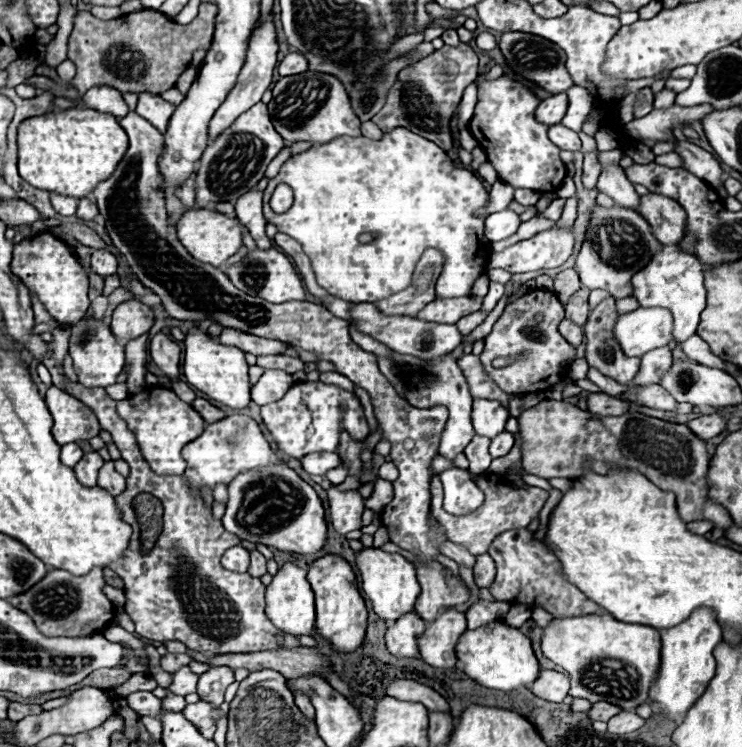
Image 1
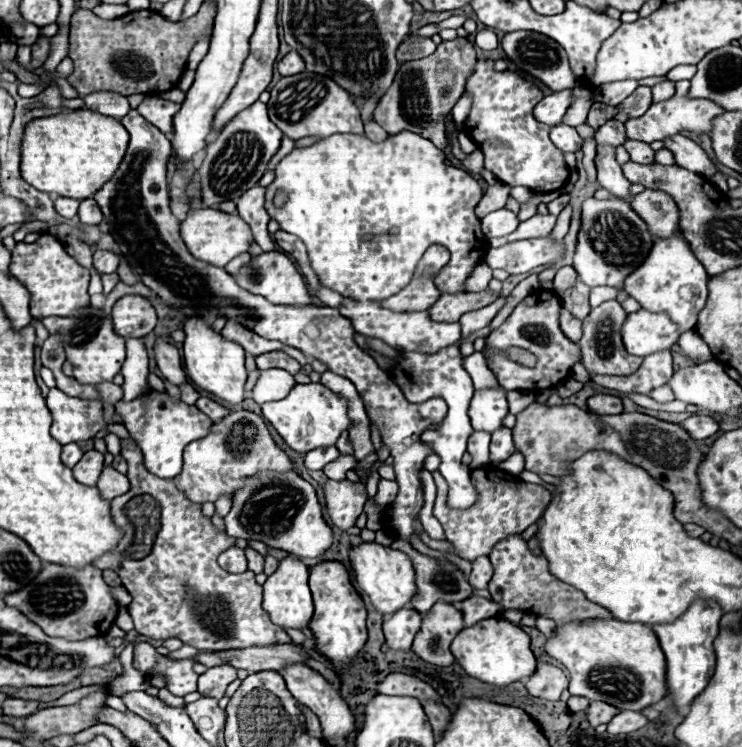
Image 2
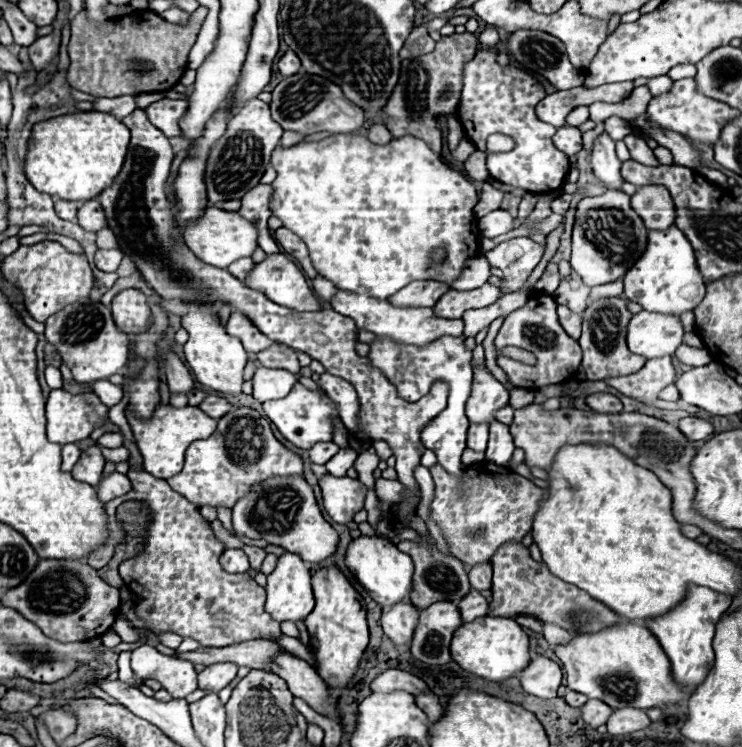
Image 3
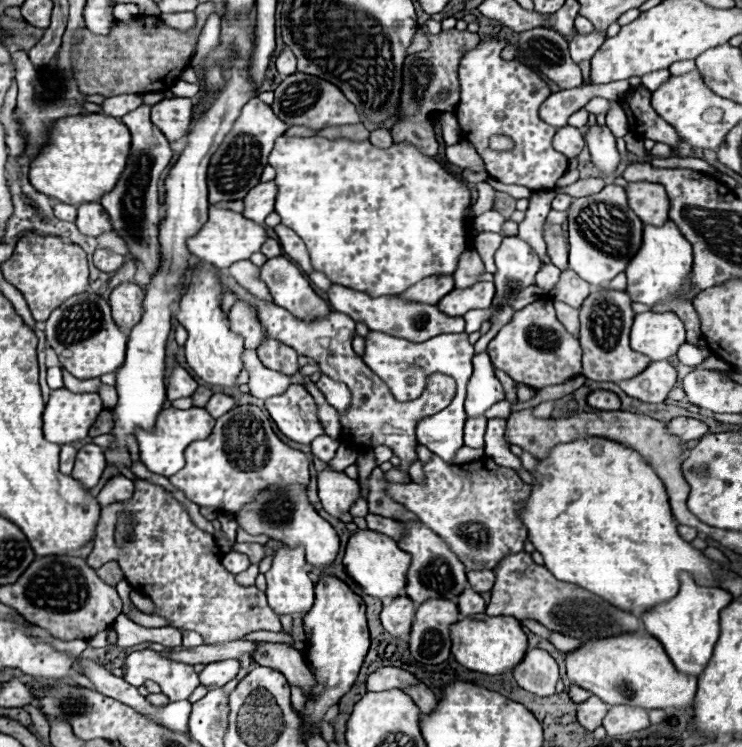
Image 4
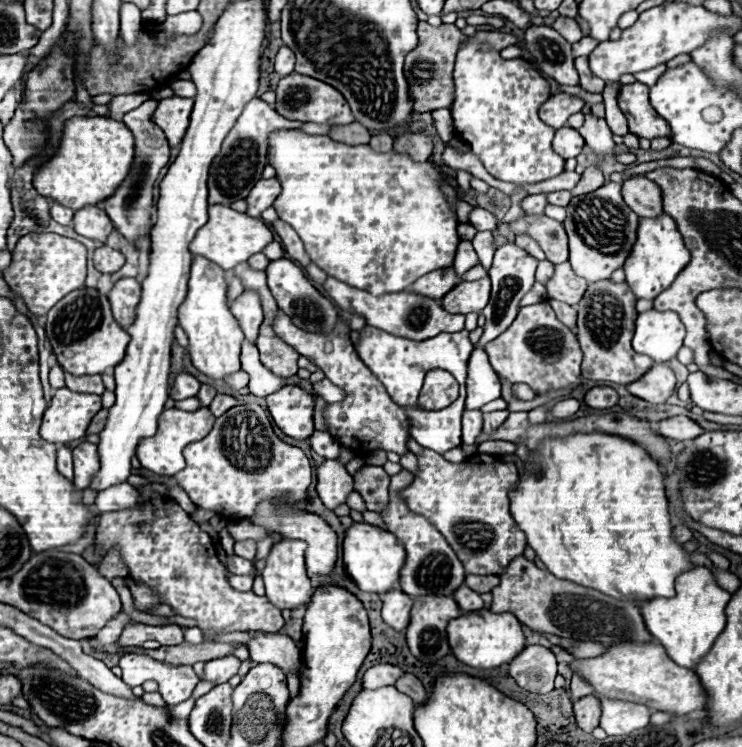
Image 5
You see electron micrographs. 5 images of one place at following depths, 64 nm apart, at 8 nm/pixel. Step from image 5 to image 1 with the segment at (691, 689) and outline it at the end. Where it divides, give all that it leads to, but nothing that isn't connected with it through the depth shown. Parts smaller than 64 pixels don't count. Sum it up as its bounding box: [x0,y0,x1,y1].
[542,614,660,710]

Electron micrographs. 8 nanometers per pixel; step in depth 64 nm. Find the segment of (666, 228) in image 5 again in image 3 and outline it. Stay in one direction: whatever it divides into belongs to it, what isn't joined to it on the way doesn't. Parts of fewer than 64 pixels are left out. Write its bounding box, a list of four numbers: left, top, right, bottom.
[624,226,706,316]

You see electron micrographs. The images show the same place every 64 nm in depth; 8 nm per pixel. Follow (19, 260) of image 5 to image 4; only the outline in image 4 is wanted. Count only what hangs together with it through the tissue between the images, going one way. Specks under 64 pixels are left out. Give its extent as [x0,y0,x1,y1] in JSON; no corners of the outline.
[2,232,88,320]

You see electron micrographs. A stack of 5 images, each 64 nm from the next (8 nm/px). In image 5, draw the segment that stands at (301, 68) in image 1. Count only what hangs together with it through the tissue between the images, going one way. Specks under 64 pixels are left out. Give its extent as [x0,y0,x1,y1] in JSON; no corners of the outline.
[274,46,296,76]

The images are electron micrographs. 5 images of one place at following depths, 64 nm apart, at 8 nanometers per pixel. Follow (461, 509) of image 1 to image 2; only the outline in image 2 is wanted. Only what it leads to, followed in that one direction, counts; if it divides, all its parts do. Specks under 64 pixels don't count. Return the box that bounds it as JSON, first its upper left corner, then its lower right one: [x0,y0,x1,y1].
[382,342,476,508]

